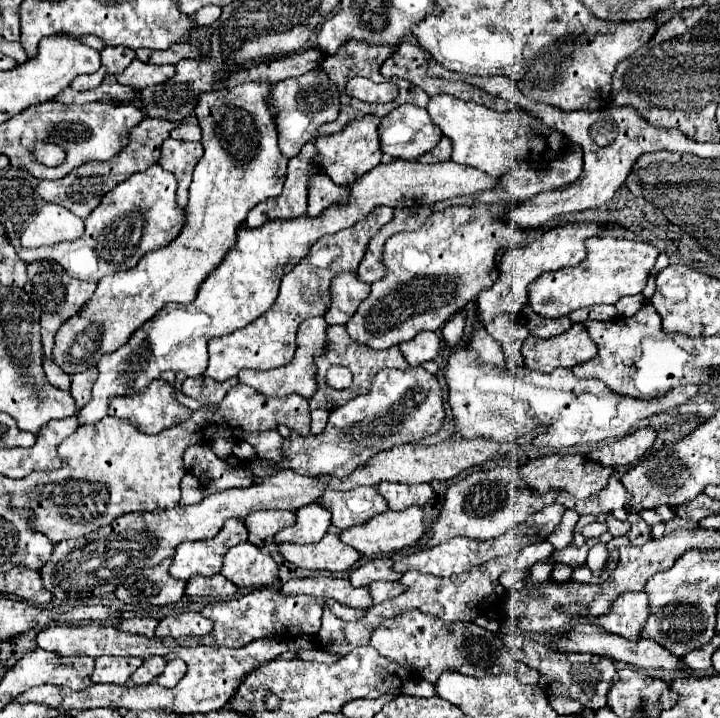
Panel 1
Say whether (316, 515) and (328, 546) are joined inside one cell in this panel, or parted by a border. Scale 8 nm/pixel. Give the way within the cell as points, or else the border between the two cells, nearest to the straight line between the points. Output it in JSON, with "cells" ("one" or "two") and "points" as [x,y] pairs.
{"cells":"two","points":[[278,546],[285,543],[294,543],[301,545],[318,543],[320,542],[320,540],[322,540],[322,538],[324,538],[326,532],[332,528]]}

